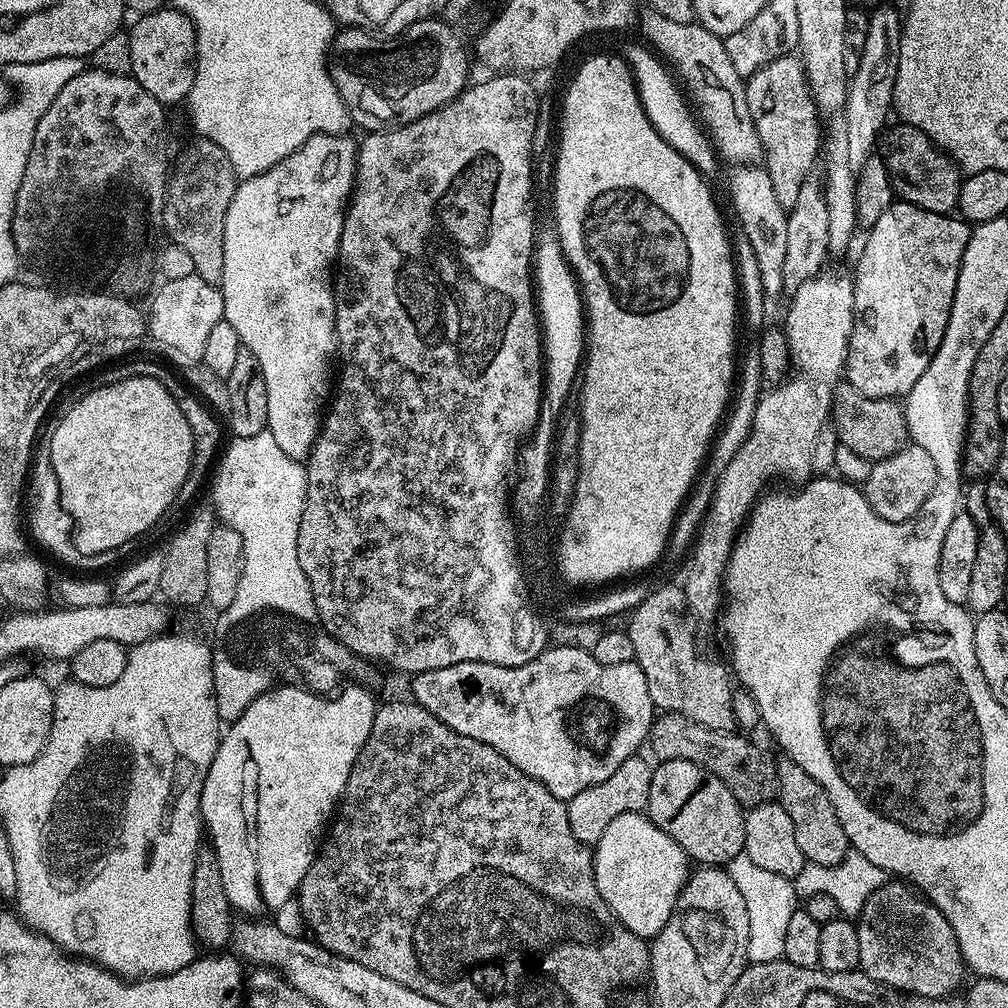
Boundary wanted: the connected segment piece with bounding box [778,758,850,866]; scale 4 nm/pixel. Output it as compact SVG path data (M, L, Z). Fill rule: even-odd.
M784 758L778 763L779 803L783 804L786 814L790 814L790 822L794 822L794 834L798 838L798 850L802 850L805 861L820 866L834 866L848 857L850 845L842 830L842 822L838 822L838 814L830 802L824 787L810 778L802 766L795 761Z

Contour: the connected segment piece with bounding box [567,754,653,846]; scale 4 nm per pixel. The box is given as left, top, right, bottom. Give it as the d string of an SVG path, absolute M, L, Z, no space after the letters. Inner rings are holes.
M640 754L632 756L622 762L622 766L618 766L618 770L610 774L610 778L574 794L574 798L567 801L570 830L574 830L574 838L586 845L595 845L596 841L602 838L606 826L610 826L610 822L614 822L618 814L644 812L647 809L653 765L647 764L642 757Z

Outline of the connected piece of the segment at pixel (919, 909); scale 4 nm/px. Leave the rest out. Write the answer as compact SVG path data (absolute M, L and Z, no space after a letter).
M885 882L881 888L874 890L874 894L866 898L864 909L860 911L855 921L860 951L859 969L870 978L874 978L874 981L885 984L886 987L899 989L901 993L911 994L913 997L948 998L959 993L956 991L959 990L960 983L962 983L961 988L965 983L966 965L950 922L944 917L942 910L933 906L931 900L915 891L908 892L907 883L896 883L900 884Z

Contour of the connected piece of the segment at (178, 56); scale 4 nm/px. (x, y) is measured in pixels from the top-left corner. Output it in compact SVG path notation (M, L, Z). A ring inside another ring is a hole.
M165 6L157 12L151 12L145 16L133 19L132 28L127 29L128 41L130 42L130 62L132 63L131 76L158 102L165 106L171 104L183 105L187 101L190 90L194 86L196 77L196 28L190 22L186 14L182 14L178 9Z

